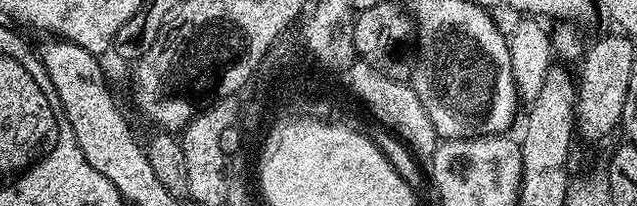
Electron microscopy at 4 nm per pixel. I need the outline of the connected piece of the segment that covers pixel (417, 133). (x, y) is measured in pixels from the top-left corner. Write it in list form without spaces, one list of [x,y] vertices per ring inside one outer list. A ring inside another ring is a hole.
[[[360,59],[354,60],[347,72],[347,85],[357,92],[357,97],[373,112],[373,117],[380,126],[395,128],[401,135],[412,133],[409,146],[414,157],[418,159],[432,158],[437,150],[439,138],[427,111],[423,111],[423,103],[419,103],[419,95],[415,95],[412,85],[404,80],[396,81],[385,73],[380,73],[376,64]]]

